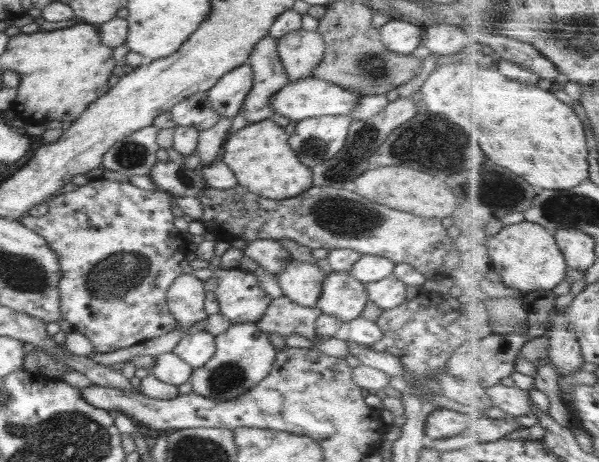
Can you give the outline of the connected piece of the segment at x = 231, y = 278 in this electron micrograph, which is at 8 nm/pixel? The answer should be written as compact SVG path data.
M220 265L213 272L219 282L214 294L220 312L232 325L258 323L271 302L260 287L258 276L240 268L225 270Z

